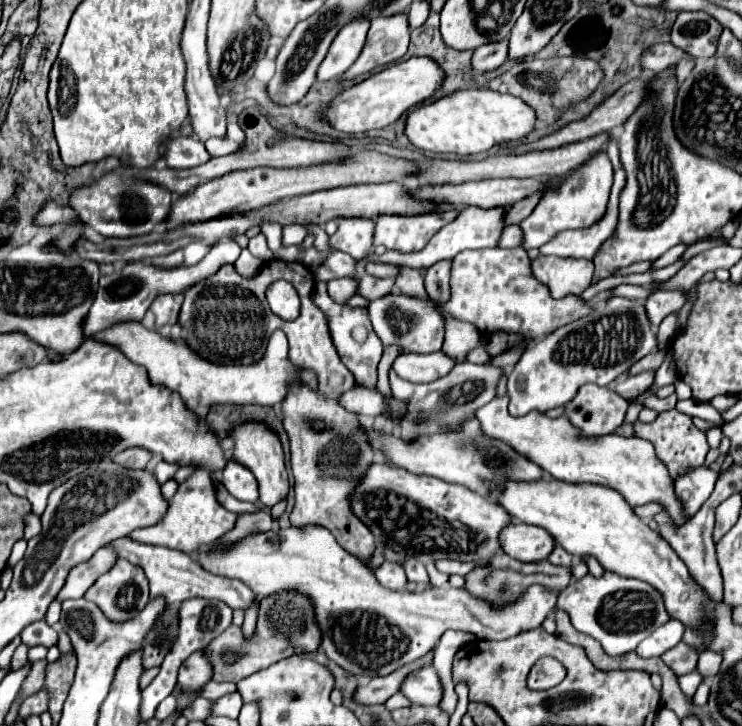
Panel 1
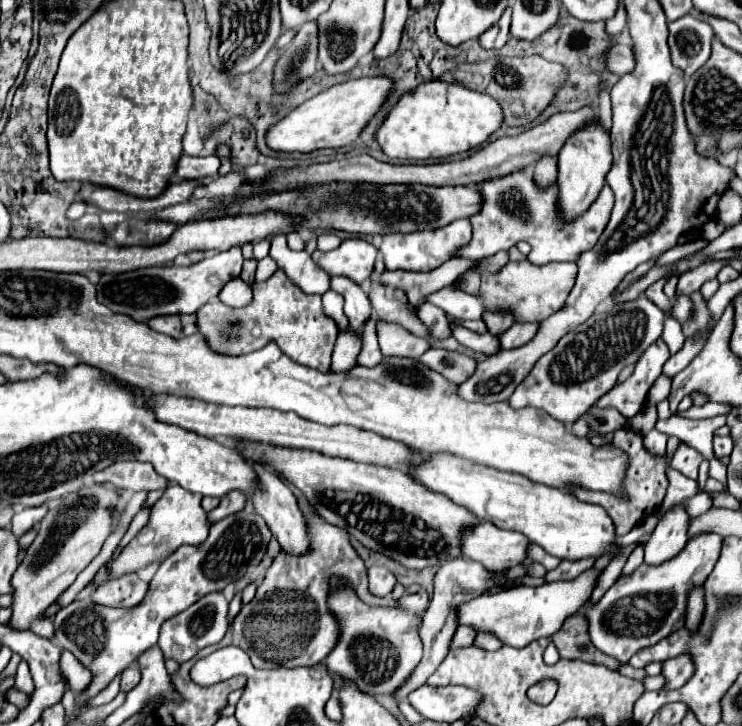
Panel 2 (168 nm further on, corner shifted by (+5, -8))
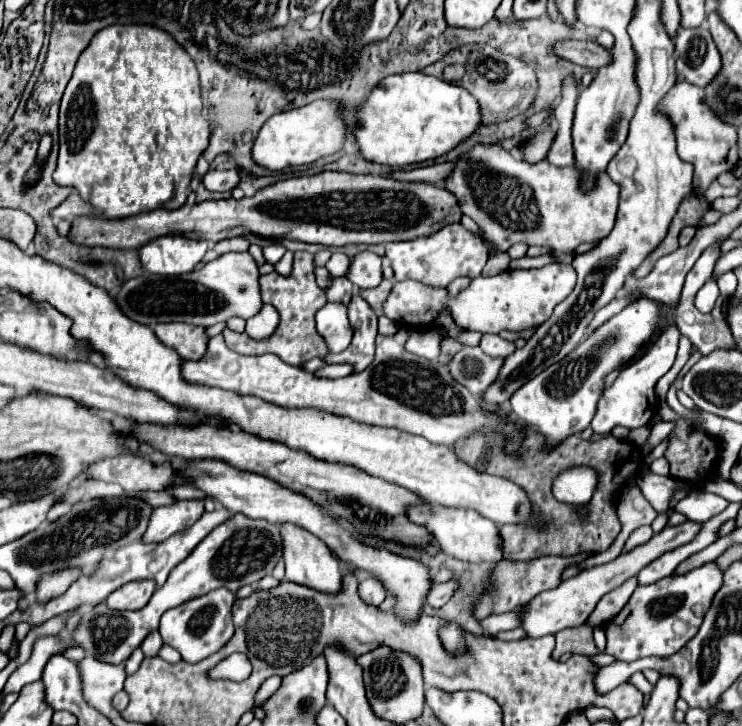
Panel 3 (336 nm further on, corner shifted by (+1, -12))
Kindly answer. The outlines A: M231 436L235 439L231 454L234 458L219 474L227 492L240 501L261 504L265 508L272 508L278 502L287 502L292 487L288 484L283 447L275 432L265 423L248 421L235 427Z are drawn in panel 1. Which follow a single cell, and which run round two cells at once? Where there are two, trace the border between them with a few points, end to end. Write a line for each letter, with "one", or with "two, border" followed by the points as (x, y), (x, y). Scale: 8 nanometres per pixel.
A: two, border (232, 459), (241, 463), (256, 480), (258, 503)

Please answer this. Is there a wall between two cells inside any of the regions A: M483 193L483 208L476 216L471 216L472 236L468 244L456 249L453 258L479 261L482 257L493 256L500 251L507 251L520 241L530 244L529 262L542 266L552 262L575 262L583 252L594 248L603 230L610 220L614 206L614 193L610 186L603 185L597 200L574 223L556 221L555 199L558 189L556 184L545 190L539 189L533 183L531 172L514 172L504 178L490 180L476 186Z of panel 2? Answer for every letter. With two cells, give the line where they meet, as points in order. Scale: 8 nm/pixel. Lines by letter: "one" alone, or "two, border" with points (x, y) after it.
A: one

